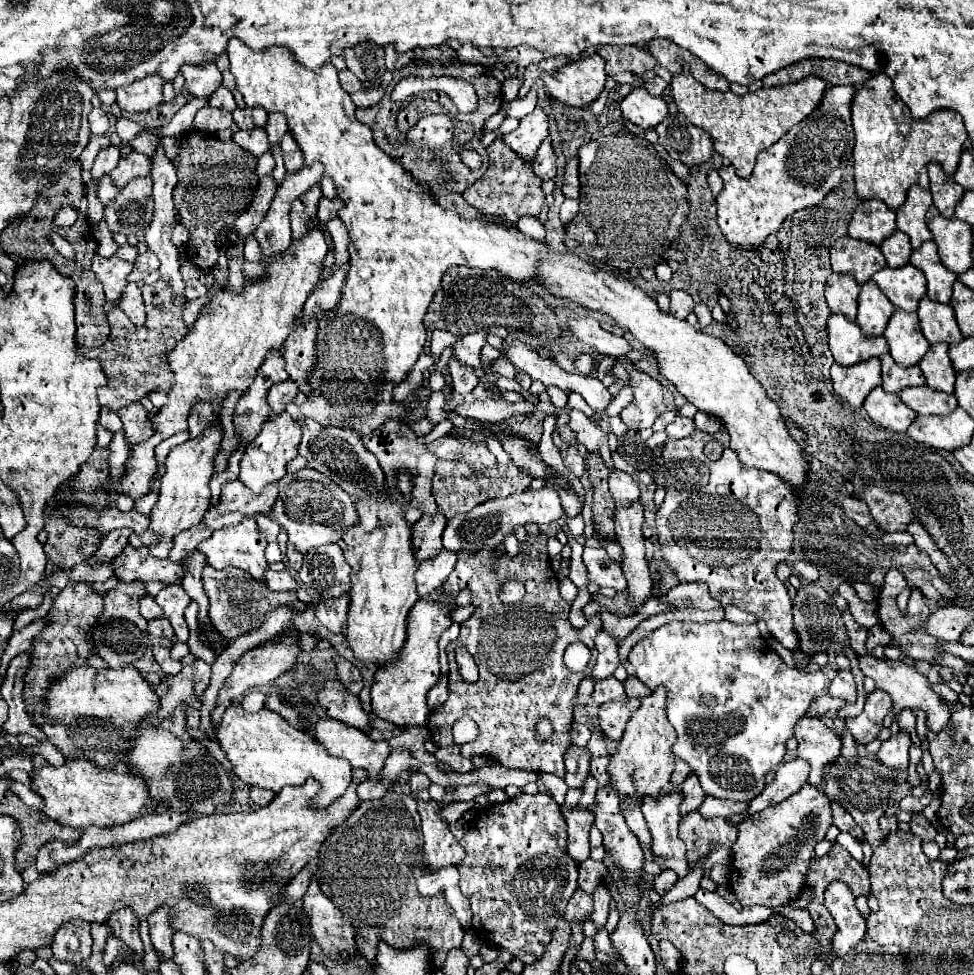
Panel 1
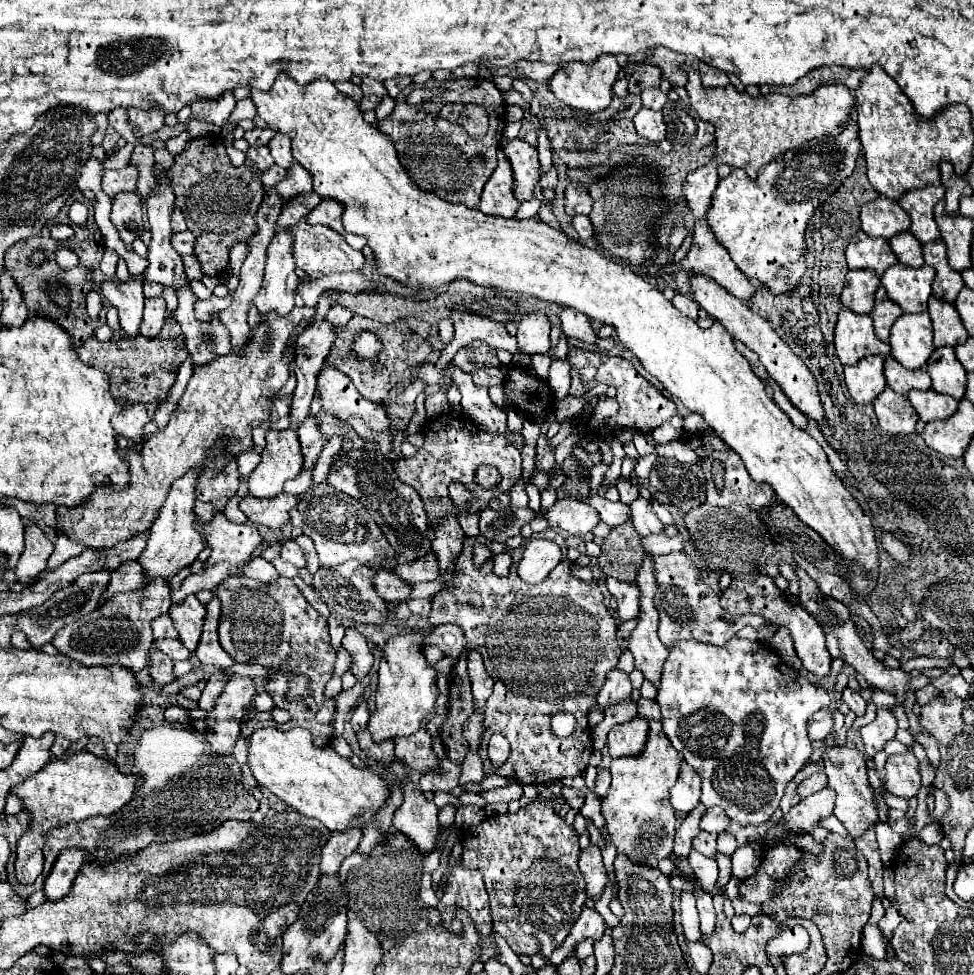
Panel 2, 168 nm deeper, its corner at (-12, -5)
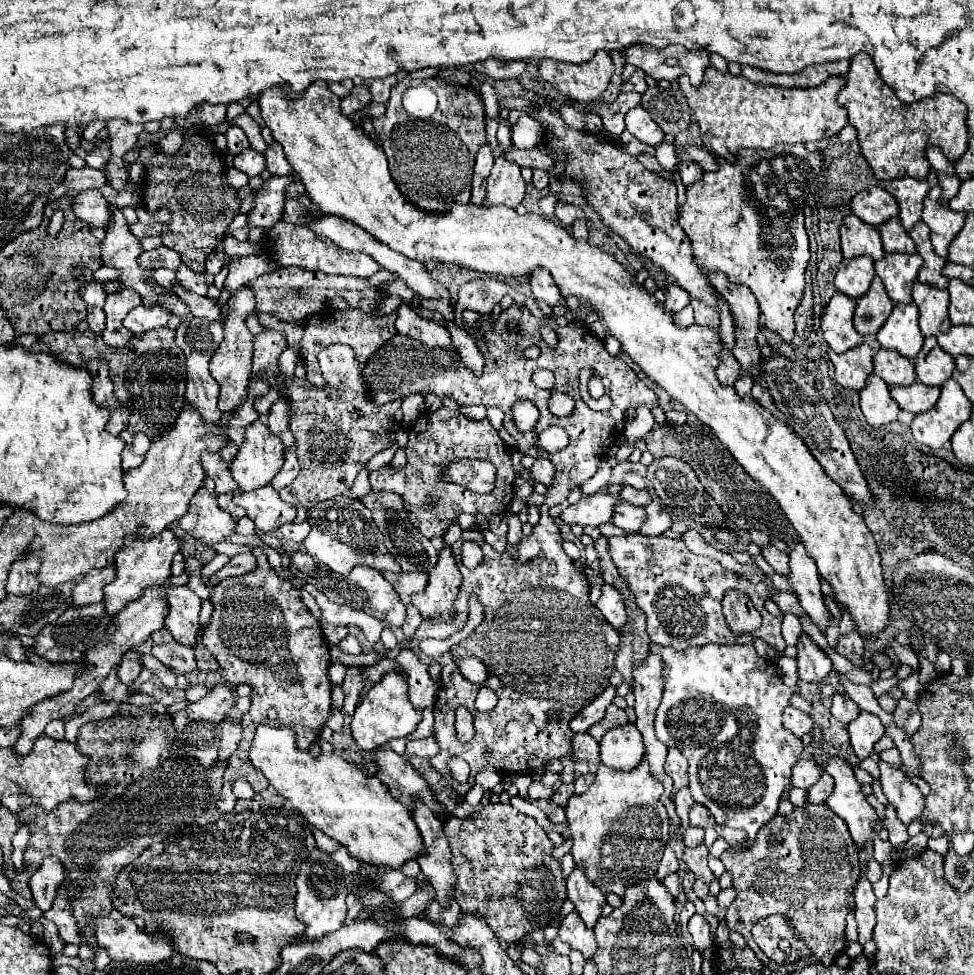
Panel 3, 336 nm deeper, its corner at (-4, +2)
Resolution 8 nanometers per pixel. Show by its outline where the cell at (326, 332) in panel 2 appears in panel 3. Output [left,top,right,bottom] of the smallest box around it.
[267,398,293,452]

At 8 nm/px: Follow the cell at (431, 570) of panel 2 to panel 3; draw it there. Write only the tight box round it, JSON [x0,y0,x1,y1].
[383,572,427,596]

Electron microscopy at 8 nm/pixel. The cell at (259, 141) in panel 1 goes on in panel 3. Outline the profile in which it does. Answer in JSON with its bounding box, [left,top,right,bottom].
[233,148,265,176]

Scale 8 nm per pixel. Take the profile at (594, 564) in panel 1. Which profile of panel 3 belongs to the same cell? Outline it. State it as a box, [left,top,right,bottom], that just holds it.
[595,584,627,630]

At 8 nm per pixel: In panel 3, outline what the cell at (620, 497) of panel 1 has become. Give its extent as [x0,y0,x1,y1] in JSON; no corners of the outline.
[641,500,673,536]

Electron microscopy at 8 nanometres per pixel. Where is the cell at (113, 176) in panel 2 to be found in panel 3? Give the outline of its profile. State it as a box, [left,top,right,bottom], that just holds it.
[63,166,107,192]

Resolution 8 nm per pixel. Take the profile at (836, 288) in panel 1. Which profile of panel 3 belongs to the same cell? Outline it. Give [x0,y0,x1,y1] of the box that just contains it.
[835,256,875,298]

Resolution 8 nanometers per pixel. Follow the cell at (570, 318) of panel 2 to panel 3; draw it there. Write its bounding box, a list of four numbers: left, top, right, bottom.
[529,268,563,306]

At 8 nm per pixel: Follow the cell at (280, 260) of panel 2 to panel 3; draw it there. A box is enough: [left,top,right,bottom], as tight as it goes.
[251,328,403,510]

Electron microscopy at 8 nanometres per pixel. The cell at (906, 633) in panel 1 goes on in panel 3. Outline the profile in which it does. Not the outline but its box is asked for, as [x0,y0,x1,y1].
[893,642,919,672]

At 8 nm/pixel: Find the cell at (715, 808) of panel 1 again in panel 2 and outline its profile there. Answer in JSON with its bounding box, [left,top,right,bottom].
[701,807,731,833]

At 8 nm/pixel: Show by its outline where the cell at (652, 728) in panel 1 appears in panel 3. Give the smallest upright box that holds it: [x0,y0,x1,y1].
[563,760,669,896]

